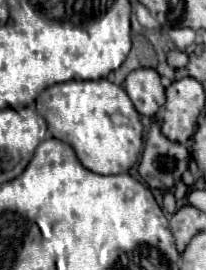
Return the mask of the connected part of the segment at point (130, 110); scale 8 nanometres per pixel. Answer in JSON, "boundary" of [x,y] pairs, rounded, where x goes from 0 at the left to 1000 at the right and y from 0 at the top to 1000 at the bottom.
{"boundary":[[[325,300],[228,322],[180,359],[180,419],[228,448],[248,500],[335,530],[374,589],[451,641],[617,641],[675,589],[694,544],[684,426],[655,411],[597,322],[519,300]]]}

